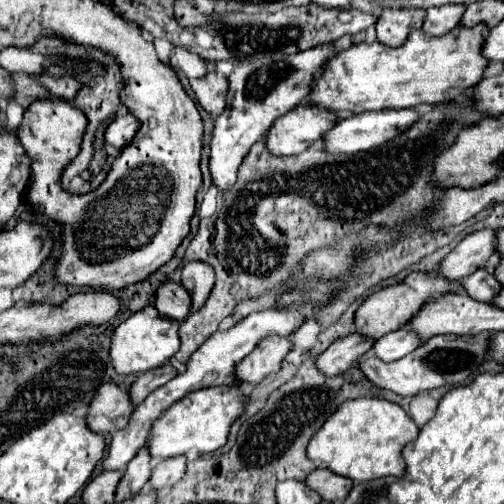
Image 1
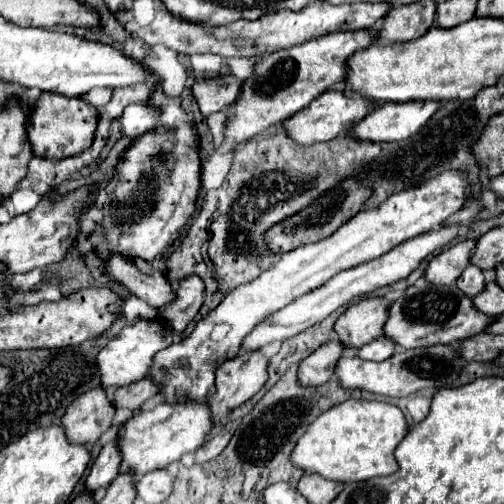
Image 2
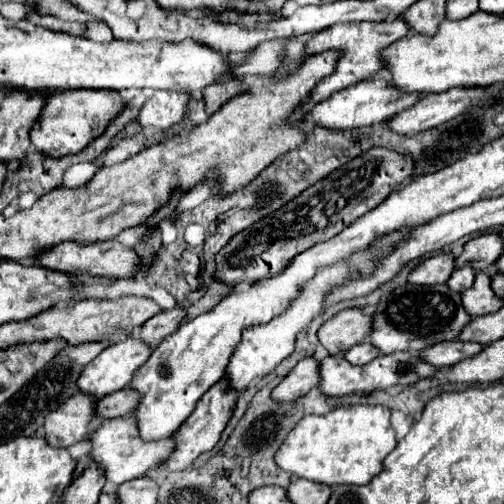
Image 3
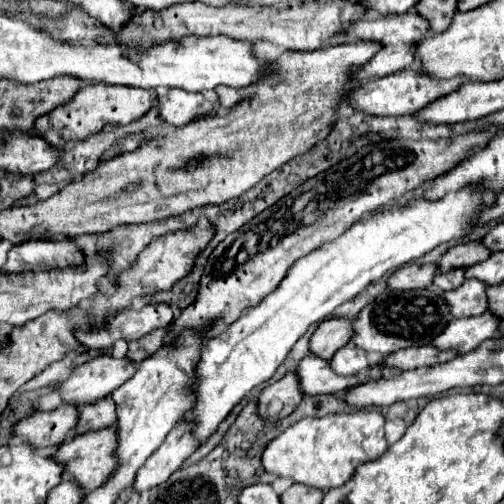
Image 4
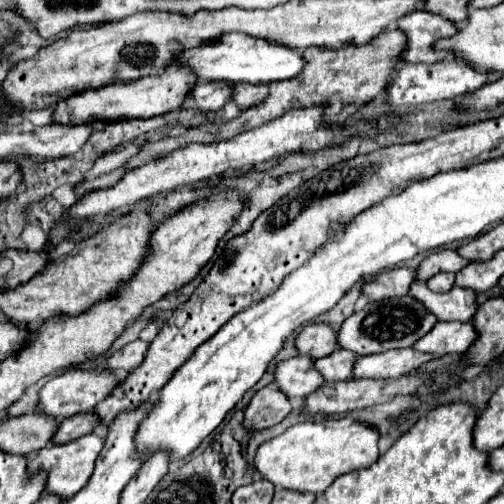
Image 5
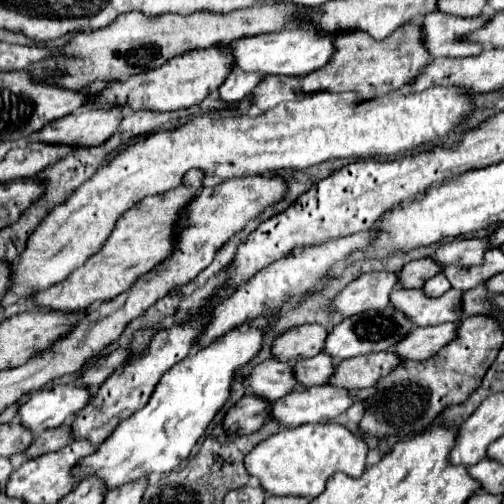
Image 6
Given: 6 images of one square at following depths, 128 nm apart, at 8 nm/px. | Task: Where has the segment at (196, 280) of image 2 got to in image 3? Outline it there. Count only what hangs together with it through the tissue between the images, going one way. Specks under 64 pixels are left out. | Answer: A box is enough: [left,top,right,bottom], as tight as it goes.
[140,304,186,348]

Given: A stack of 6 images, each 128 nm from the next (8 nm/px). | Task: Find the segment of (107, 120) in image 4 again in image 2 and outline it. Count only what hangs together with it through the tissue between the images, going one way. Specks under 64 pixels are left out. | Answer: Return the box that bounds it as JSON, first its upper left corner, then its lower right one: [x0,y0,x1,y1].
[26,94,98,158]

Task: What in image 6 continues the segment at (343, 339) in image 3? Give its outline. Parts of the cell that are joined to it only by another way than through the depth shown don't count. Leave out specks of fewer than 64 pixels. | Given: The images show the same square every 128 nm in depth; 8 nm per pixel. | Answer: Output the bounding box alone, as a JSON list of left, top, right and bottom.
[274,324,328,362]

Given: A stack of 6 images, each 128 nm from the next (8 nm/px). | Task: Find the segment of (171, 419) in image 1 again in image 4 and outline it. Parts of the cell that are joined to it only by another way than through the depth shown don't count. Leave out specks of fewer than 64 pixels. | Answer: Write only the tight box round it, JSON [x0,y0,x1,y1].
[54,426,116,490]

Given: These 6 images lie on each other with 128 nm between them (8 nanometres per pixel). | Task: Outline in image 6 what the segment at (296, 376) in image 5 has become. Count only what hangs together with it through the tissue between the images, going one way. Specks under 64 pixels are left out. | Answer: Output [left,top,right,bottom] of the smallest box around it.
[246,358,300,400]

